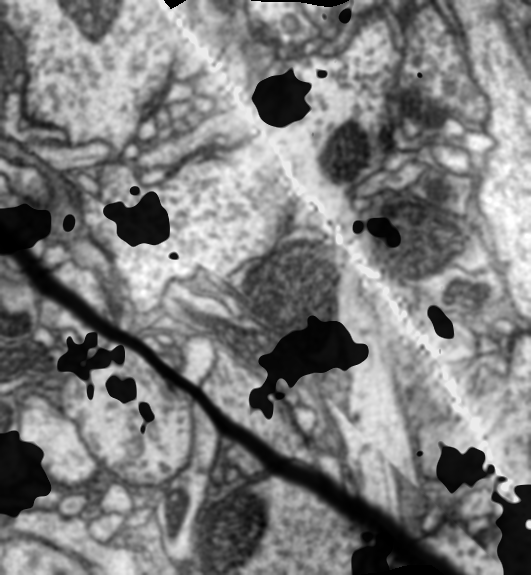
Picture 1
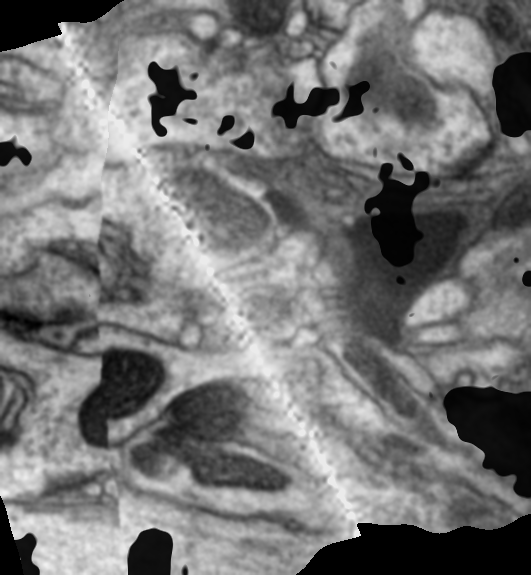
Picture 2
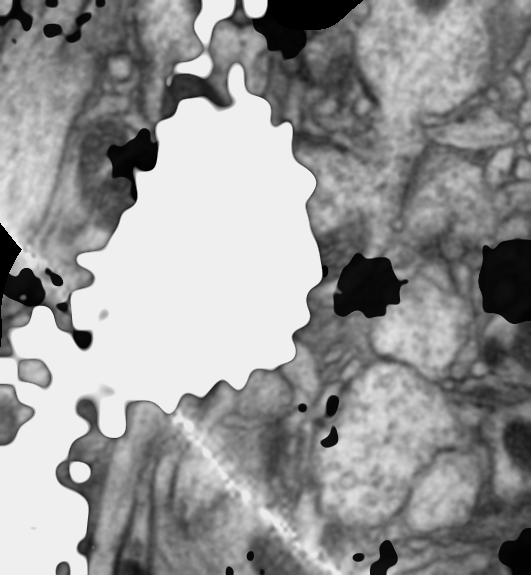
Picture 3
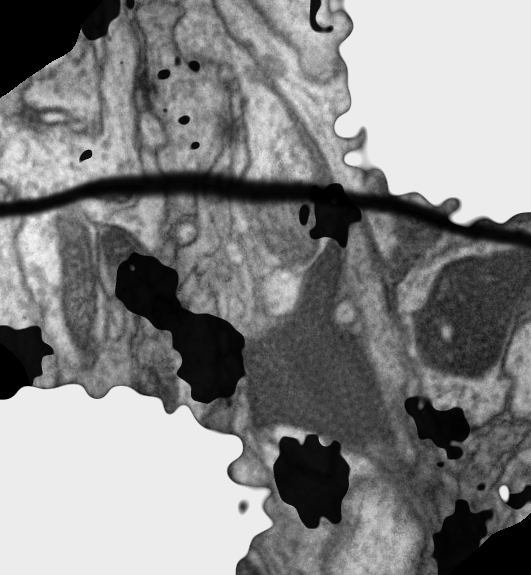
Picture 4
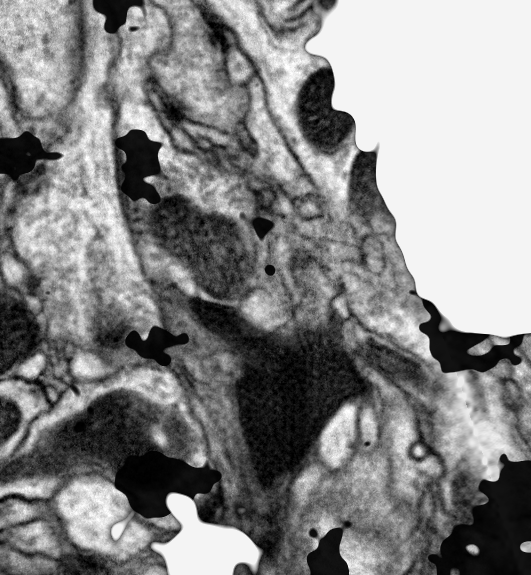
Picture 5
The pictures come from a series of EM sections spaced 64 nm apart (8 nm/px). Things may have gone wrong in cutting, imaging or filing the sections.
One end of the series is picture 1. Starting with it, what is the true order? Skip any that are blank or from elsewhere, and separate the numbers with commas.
1, 3, 2, 5, 4

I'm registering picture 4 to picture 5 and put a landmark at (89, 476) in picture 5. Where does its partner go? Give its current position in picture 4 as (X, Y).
(525, 316)

